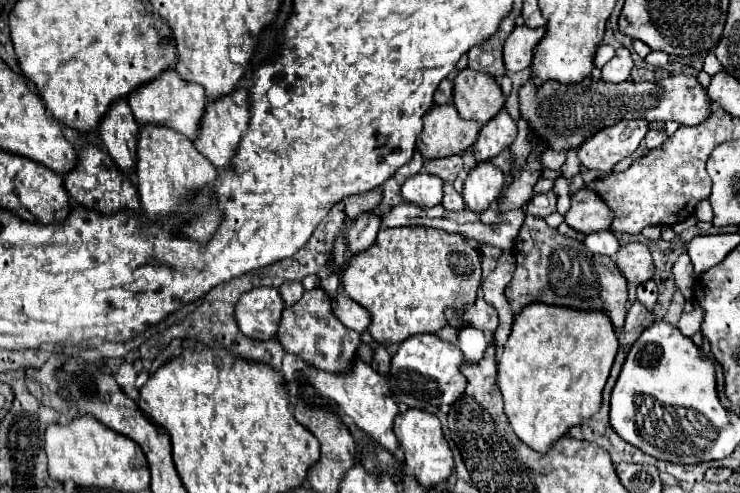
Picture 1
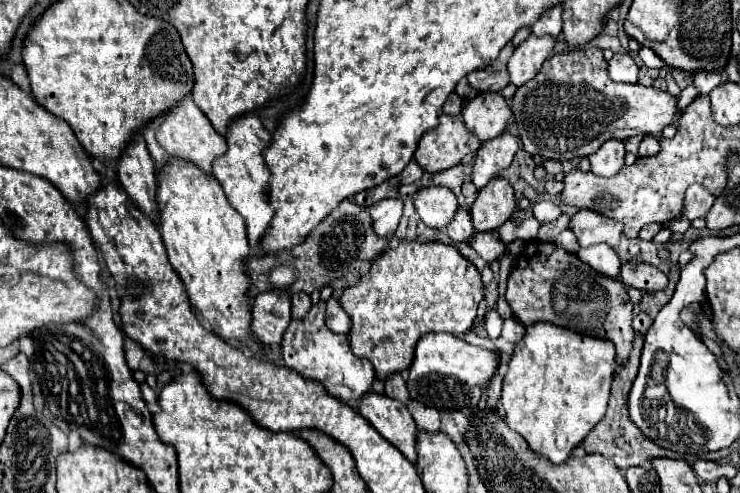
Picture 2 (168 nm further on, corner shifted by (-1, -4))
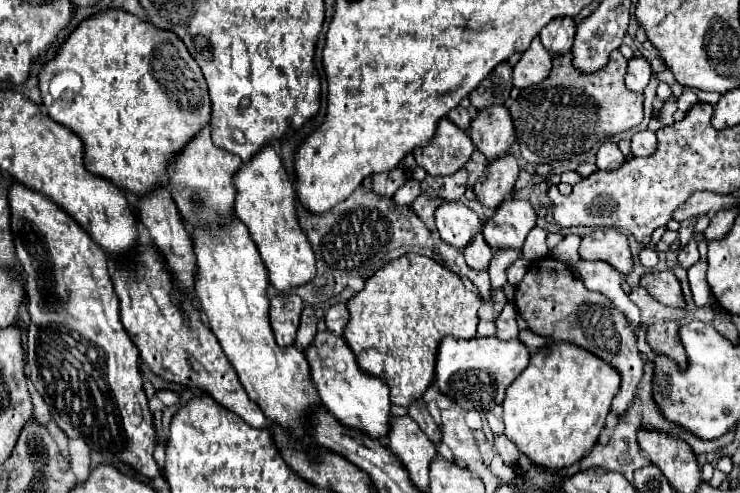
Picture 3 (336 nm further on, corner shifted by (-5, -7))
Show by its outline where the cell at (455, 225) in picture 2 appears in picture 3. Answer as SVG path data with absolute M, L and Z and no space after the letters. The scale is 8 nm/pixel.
M481 232L473 238L471 246L467 246L467 250L463 250L463 254L465 254L467 264L473 270L487 270L491 258L493 258L493 250L491 250L491 246L487 246L487 242L485 242Z

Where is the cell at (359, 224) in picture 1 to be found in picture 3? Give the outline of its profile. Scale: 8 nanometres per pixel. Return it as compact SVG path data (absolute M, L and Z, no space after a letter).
M407 180L393 196L395 202L399 204L413 204L413 200L423 192L423 184L417 180Z

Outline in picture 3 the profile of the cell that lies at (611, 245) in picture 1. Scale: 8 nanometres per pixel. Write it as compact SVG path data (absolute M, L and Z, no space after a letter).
M580 259L573 267L573 272L586 288L607 296L615 304L615 308L629 320L633 332L639 334L641 312L629 300L629 296L621 290L621 274L613 266L607 266L607 262L591 262Z

